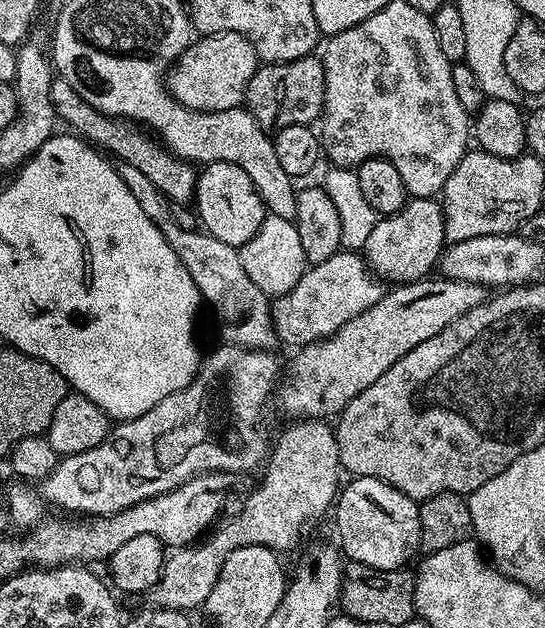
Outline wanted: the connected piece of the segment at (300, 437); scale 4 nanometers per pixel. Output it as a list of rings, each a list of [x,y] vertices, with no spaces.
[[[298,419],[290,423],[282,438],[273,442],[265,469],[266,474],[258,489],[247,495],[239,513],[232,514],[227,521],[219,520],[201,543],[175,548],[167,556],[162,578],[148,594],[155,606],[183,611],[201,610],[208,595],[212,595],[212,587],[216,587],[224,559],[240,547],[263,545],[275,551],[296,548],[302,541],[302,532],[312,528],[325,513],[327,516],[331,512],[340,492],[338,473],[342,469],[342,460],[338,454],[335,426],[326,419]]]

